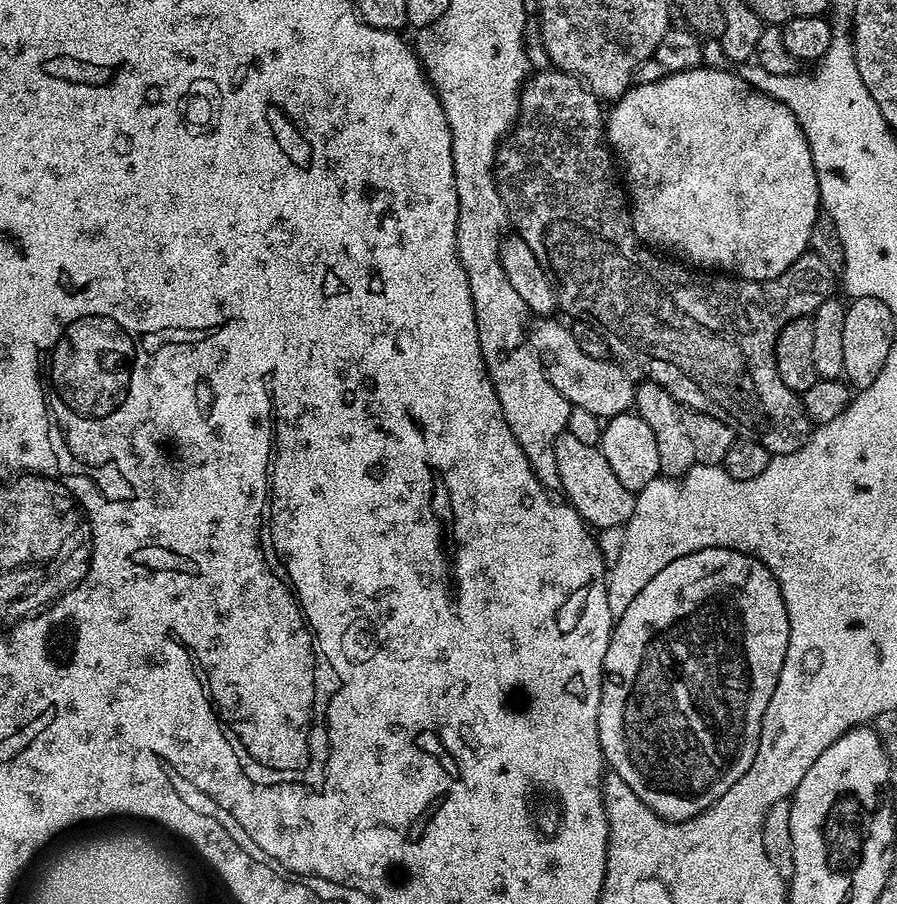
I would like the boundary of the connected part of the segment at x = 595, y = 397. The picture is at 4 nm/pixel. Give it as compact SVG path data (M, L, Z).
M535 317L528 328L527 341L543 366L543 370L560 394L573 408L590 410L590 414L607 418L629 411L633 407L636 390L633 377L619 363L611 359L590 358L582 351L571 329L562 326L555 317Z

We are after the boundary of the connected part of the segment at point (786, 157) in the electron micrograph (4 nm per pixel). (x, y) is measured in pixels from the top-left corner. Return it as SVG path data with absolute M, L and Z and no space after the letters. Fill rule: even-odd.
M701 66L685 72L661 75L661 80L637 83L611 105L612 113L609 111L606 116L606 140L619 163L628 167L628 180L633 184L632 192L630 188L632 229L639 240L661 253L671 254L685 261L693 260L688 262L708 270L735 274L742 280L773 280L782 275L802 253L809 251L811 228L822 212L816 167L800 119L792 113L792 109L773 96L751 88L735 71L723 72L722 69L720 66Z

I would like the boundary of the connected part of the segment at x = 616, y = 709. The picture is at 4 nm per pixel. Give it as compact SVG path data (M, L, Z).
M703 548L694 554L674 558L674 562L670 562L670 566L658 570L658 574L654 574L654 578L650 578L650 582L646 582L646 586L642 586L642 590L638 590L634 602L630 602L630 606L626 606L626 614L619 616L612 629L612 637L604 659L604 685L598 706L598 738L604 751L607 767L616 772L618 778L622 778L622 782L626 782L626 786L630 786L630 790L634 790L634 794L638 794L638 798L642 798L642 802L646 802L646 806L650 806L650 810L654 810L654 814L658 814L663 820L689 820L697 816L699 812L705 812L707 808L712 808L714 802L718 802L718 798L722 798L722 794L726 794L726 790L730 790L730 786L734 786L734 782L738 782L738 778L742 778L742 774L746 774L746 770L750 770L750 762L754 762L754 754L758 750L758 742L760 741L762 718L766 714L766 706L772 705L774 686L780 684L782 662L786 662L786 646L789 642L790 618L786 614L786 602L782 598L782 590L778 586L774 574L770 574L763 559L747 556L745 552L731 552L729 548Z

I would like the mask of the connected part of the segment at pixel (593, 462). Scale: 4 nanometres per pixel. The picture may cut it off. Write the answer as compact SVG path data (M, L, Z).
M565 430L556 439L554 458L558 462L559 491L564 492L563 499L571 504L573 510L581 516L585 524L593 529L619 529L628 521L634 510L635 495L630 490L626 490L626 486L622 486L622 482L618 482L614 470L610 470L610 462L606 462L599 447L586 446L586 442L574 438L574 434Z

